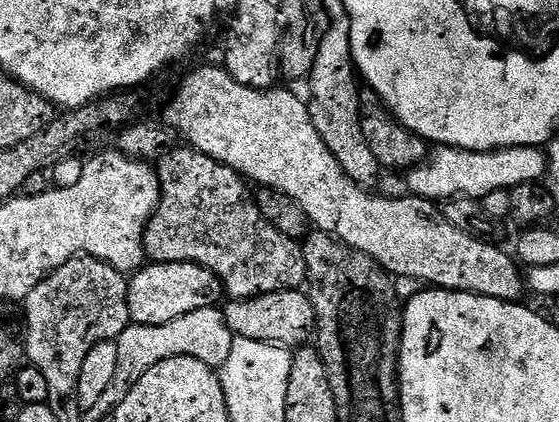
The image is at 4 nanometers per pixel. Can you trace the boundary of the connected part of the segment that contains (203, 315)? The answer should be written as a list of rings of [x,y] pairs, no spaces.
[[[217,307],[187,313],[187,317],[167,321],[167,325],[130,325],[115,340],[119,349],[119,372],[140,373],[159,365],[159,361],[167,361],[180,355],[195,357],[209,367],[220,369],[227,357],[231,357],[234,338],[233,331],[225,320],[224,310]]]

